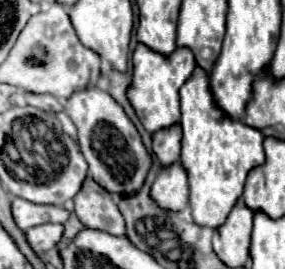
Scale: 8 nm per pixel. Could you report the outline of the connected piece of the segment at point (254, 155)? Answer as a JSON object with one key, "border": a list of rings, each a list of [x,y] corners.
{"border":[[[195,66],[193,74],[189,76],[189,80],[181,86],[181,128],[183,128],[183,150],[181,150],[181,162],[189,174],[189,188],[191,188],[191,214],[193,220],[199,226],[211,226],[217,228],[225,222],[225,218],[229,216],[231,208],[235,206],[235,202],[241,198],[243,194],[243,186],[245,186],[245,178],[249,174],[251,168],[259,166],[265,160],[263,154],[263,132],[257,128],[247,126],[241,120],[233,120],[229,118],[217,104],[211,92],[211,84],[209,84],[209,70]]]}

